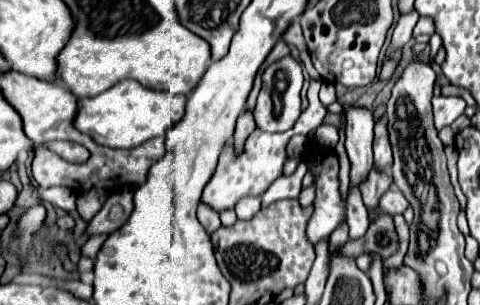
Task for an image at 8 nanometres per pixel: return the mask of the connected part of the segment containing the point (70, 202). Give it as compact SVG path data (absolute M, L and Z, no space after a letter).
M52 186L52 188L42 190L42 200L64 212L76 210L76 192L66 186Z

